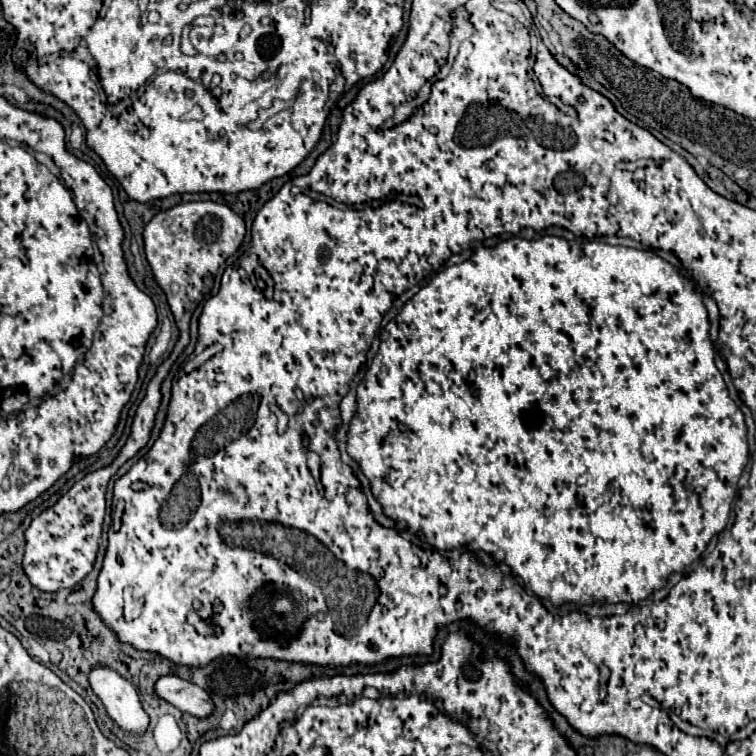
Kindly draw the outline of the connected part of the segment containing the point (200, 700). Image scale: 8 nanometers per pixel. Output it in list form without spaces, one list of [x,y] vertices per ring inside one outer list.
[[[176,675],[160,677],[154,689],[164,701],[172,703],[182,713],[190,713],[192,717],[198,717],[198,719],[206,719],[214,713],[214,703],[210,695],[202,687],[190,681],[184,681]]]

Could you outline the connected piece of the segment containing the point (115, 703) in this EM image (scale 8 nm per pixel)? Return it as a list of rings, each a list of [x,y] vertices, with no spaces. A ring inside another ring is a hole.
[[[94,667],[88,679],[90,679],[92,691],[102,701],[108,717],[122,731],[142,735],[148,729],[150,717],[142,709],[138,693],[128,679],[116,675],[116,671],[108,667]]]

